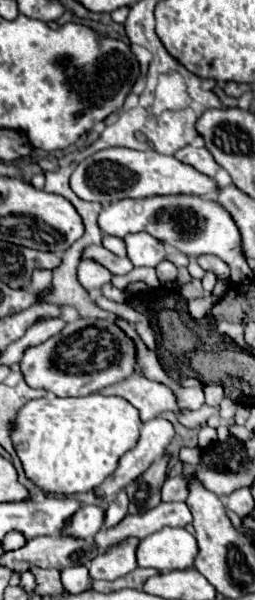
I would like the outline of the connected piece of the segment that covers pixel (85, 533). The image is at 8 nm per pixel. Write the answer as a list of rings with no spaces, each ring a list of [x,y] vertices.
[[[82,505],[70,523],[62,527],[64,535],[74,535],[76,539],[92,539],[92,535],[102,527],[104,509],[98,505]]]

